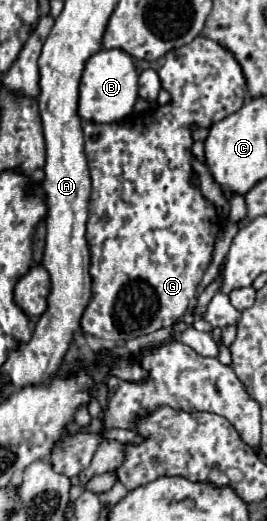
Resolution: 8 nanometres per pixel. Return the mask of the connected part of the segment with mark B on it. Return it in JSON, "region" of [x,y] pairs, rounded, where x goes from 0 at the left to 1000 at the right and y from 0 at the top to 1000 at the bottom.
{"region":[[[382,94],[345,109],[330,109],[300,152],[292,217],[307,228],[360,236],[464,232],[479,221],[494,221],[509,190],[517,190],[517,136],[494,121],[494,109],[472,98]]]}

